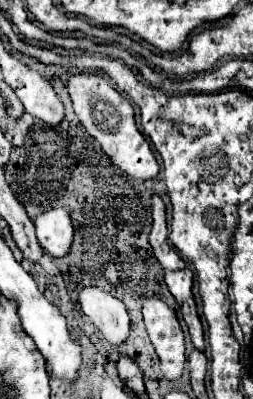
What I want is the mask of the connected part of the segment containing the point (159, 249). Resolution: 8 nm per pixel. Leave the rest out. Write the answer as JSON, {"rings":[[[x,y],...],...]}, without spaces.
{"rings":[[[156,194],[152,198],[152,230],[150,230],[150,246],[154,250],[156,260],[164,270],[182,270],[186,268],[184,260],[176,252],[176,248],[168,240],[168,226],[166,226],[166,206],[162,198]]]}

